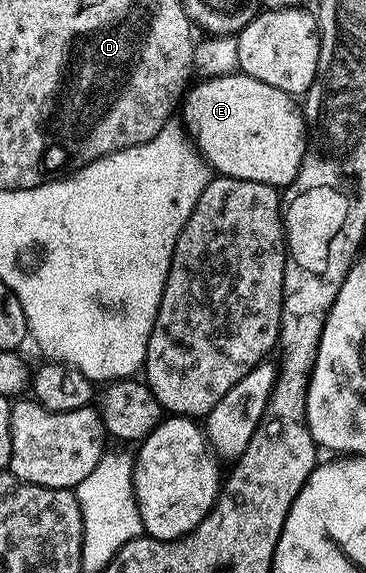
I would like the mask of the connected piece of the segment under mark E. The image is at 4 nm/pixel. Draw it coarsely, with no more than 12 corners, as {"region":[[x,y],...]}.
{"region":[[239,71],[198,81],[187,132],[222,177],[291,186],[293,94]]}

